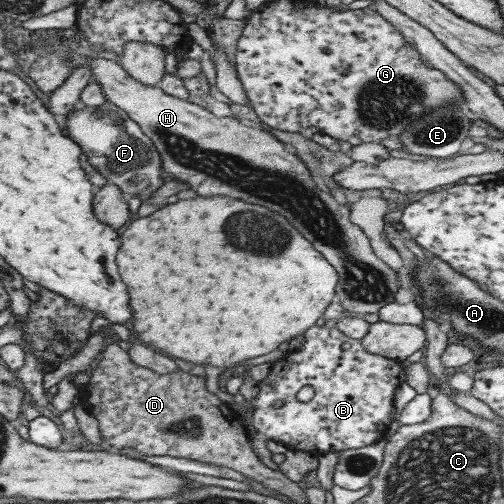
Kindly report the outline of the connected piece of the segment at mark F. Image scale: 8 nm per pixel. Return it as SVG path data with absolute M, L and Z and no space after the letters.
M108 100L101 106L81 105L66 118L64 131L67 136L83 145L83 152L90 164L108 183L121 188L127 198L151 196L163 186L161 172L164 170L164 164L154 140L115 103Z

